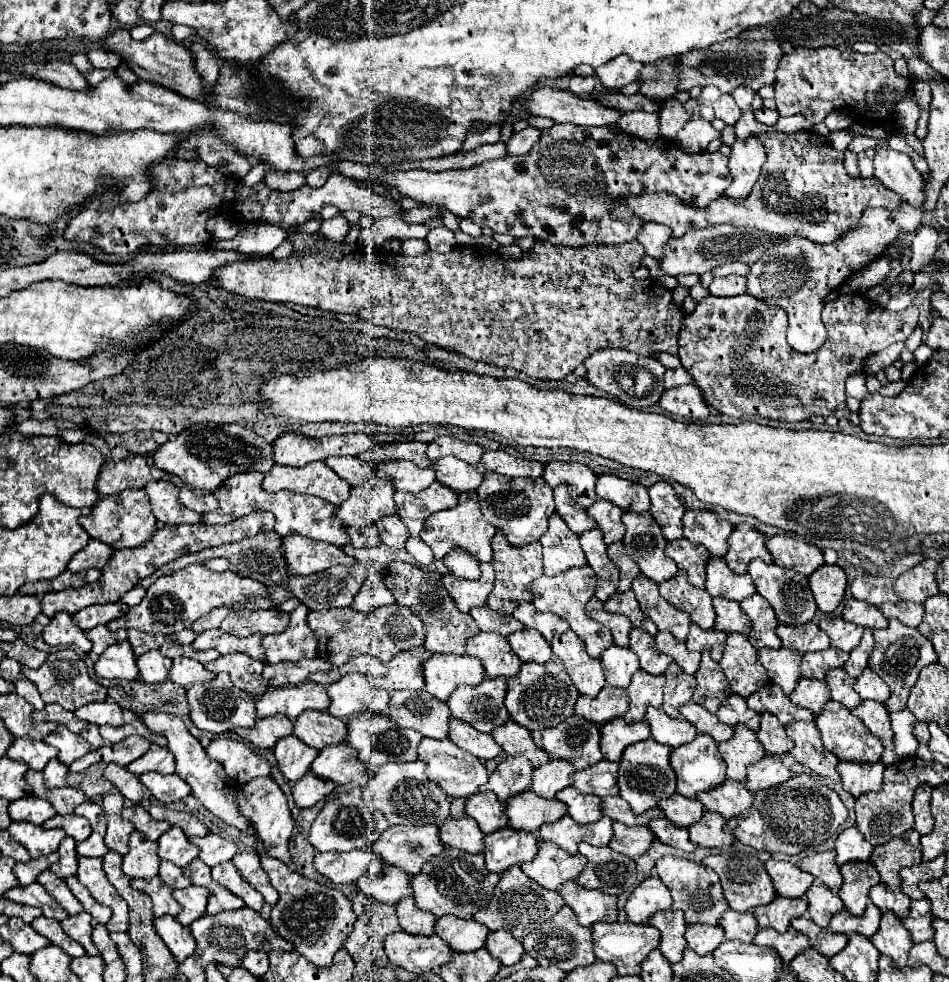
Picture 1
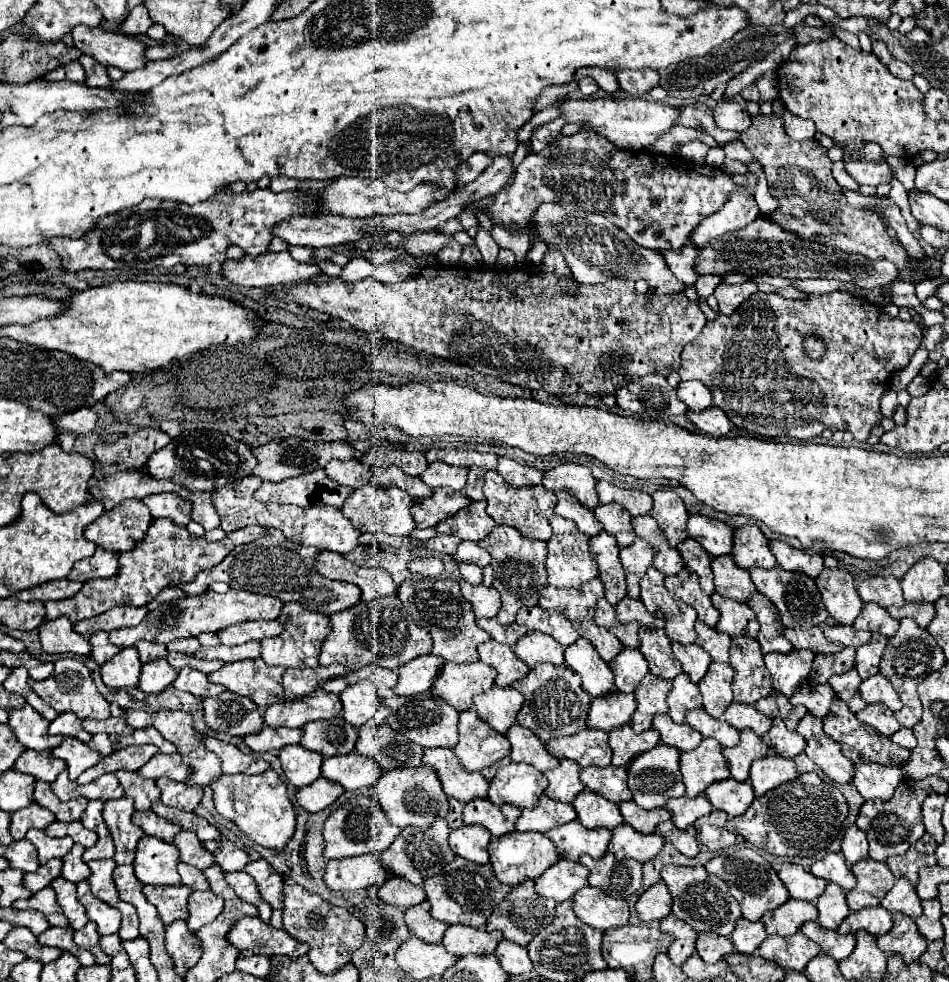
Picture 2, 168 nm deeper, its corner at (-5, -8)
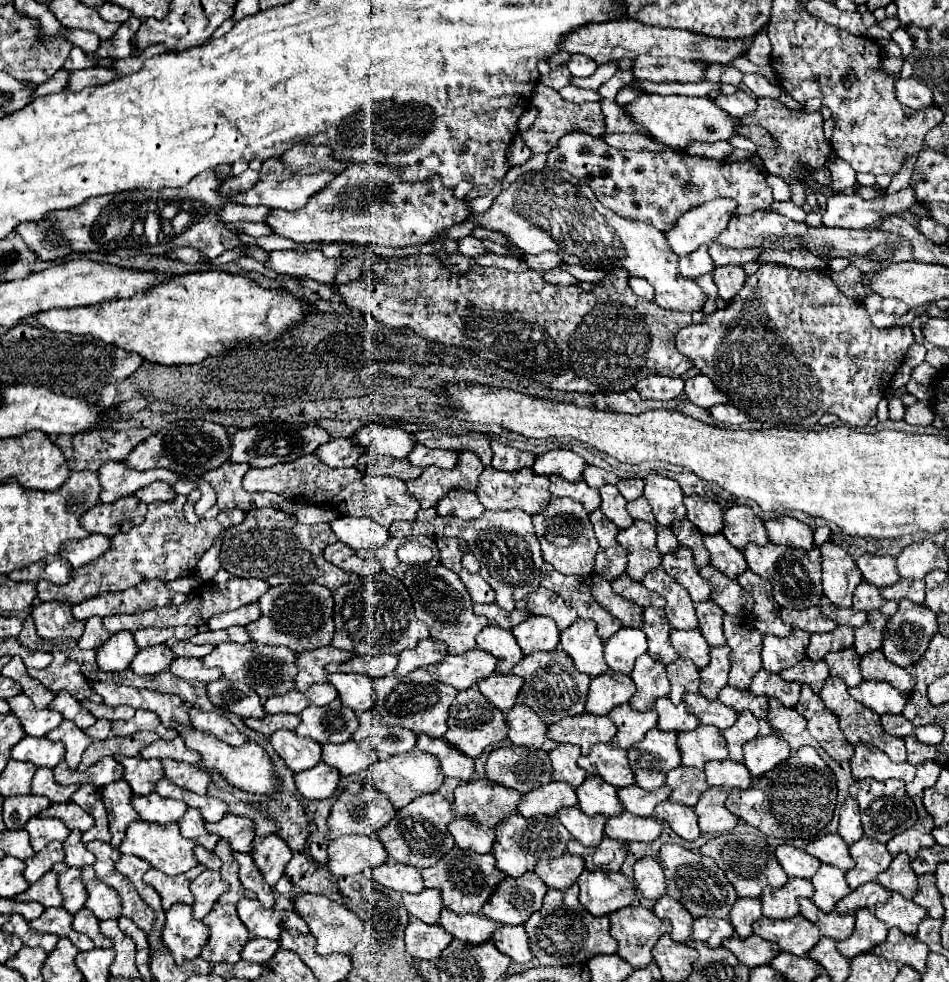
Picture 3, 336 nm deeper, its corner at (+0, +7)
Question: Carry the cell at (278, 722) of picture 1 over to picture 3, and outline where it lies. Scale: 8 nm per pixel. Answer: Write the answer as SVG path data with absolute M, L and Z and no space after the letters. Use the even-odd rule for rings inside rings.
M267 714L263 718L245 718L245 724L263 736L271 736L277 730L295 730L299 726L299 716L295 716L295 714Z

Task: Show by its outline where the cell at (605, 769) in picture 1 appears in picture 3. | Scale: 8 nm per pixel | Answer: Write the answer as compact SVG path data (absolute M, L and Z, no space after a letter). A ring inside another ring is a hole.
M597 744L587 756L581 756L579 762L587 774L597 774L605 782L623 788L635 782L635 774L627 762L627 750L615 748L613 744Z

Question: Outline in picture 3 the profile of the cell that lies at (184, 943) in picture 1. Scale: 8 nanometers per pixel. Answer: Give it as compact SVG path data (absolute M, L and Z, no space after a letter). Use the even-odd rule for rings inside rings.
M175 904L167 910L167 922L163 926L161 938L171 950L177 966L183 966L201 954L209 940L209 928L193 918L191 906Z

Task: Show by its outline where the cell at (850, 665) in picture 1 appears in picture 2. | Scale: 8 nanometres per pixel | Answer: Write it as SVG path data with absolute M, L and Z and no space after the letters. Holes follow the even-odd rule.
M872 633L870 643L858 647L856 651L856 671L860 679L868 679L878 673L878 663L882 659L882 651L886 647L886 637L880 633Z

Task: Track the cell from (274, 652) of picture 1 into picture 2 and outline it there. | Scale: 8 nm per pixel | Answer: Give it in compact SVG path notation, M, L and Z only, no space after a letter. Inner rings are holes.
M288 603L282 609L282 615L278 621L284 625L282 635L272 639L262 639L262 659L272 667L294 667L294 669L306 669L306 667L318 667L318 655L322 639L330 633L330 621L322 613L306 611L298 603Z

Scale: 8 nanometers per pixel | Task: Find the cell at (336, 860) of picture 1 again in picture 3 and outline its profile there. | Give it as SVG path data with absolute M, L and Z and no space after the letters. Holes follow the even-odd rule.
M341 836L329 842L329 870L337 876L377 868L387 860L387 852L377 836Z

